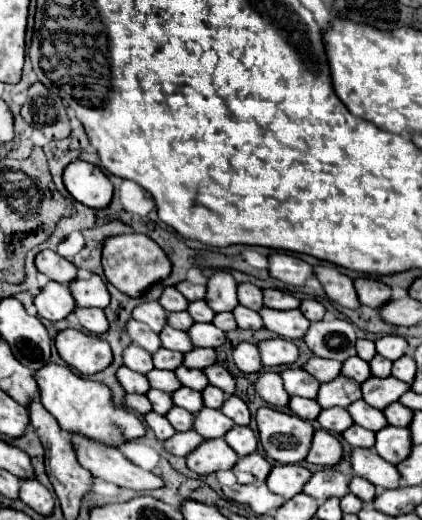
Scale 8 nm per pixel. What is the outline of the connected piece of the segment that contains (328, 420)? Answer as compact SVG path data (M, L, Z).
M331 408L331 410L321 410L317 424L333 434L343 434L347 428L353 426L353 418L345 408Z

